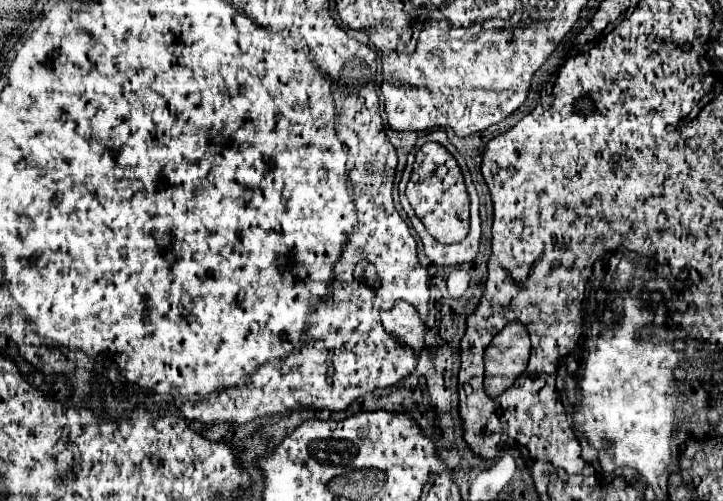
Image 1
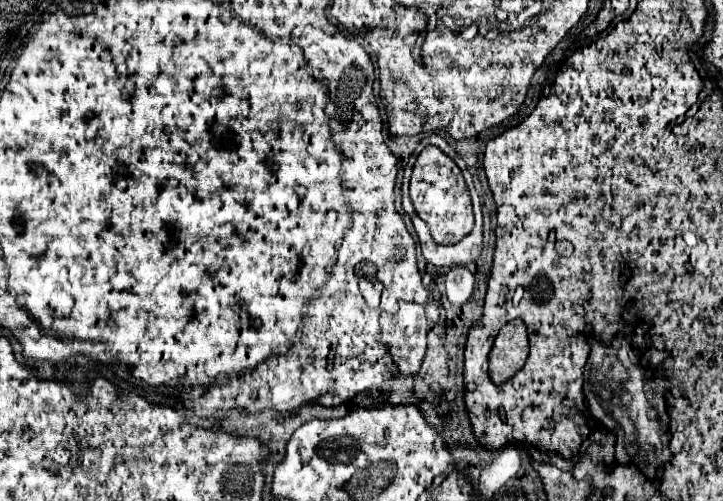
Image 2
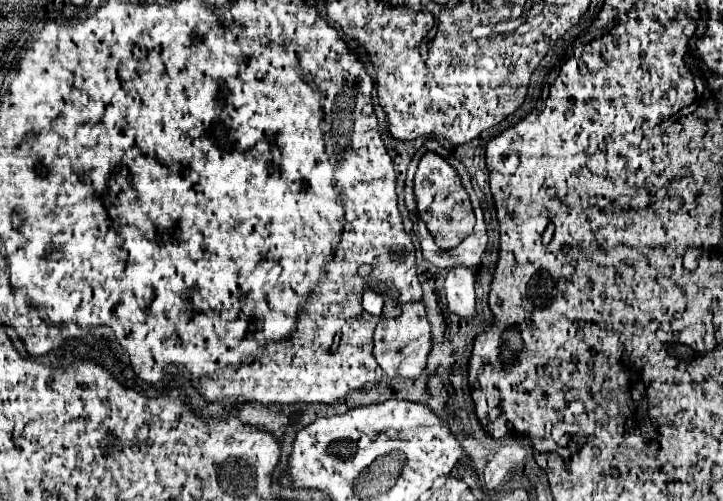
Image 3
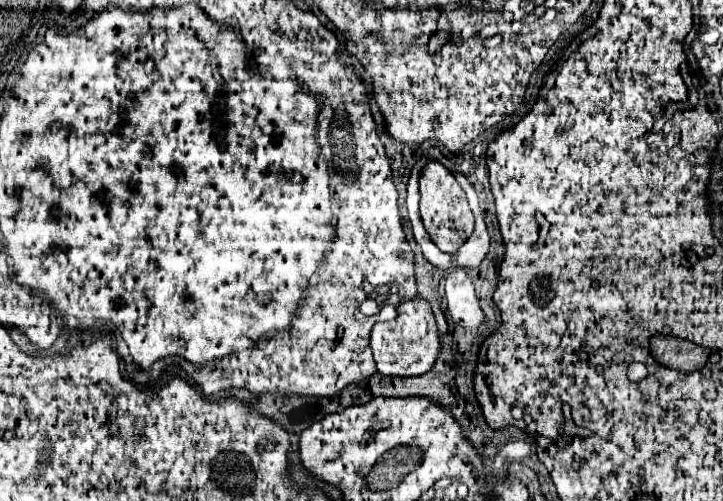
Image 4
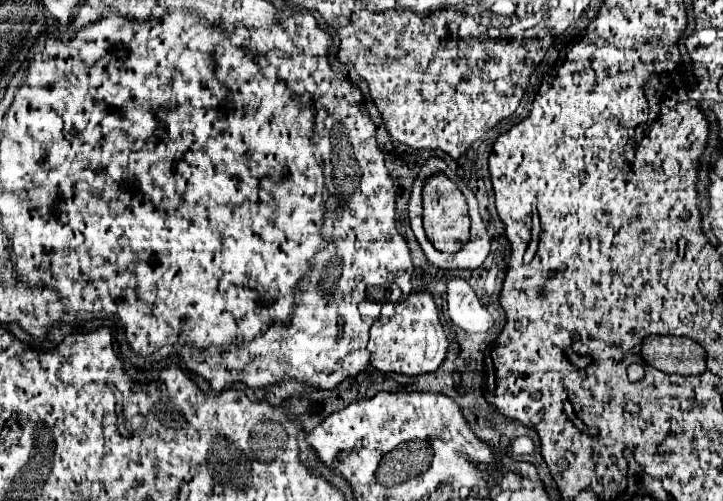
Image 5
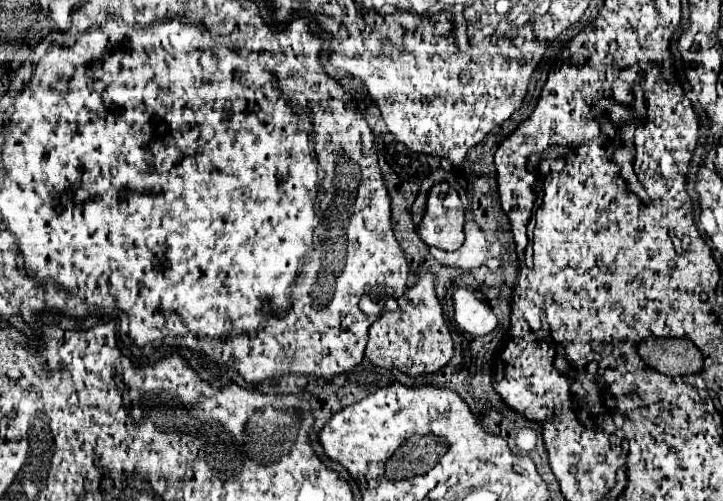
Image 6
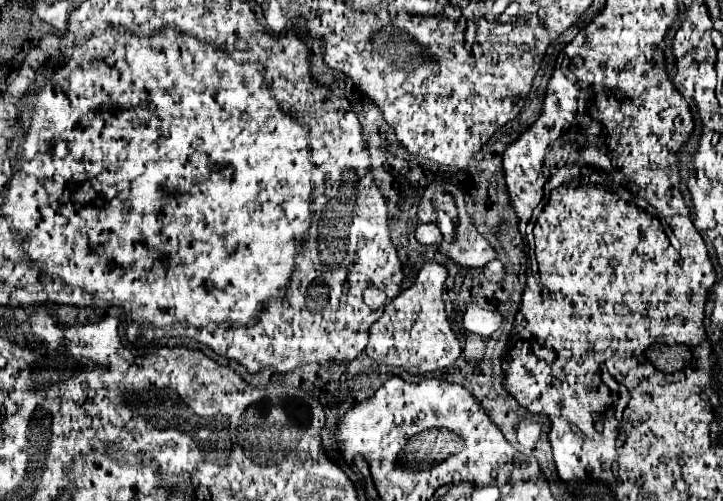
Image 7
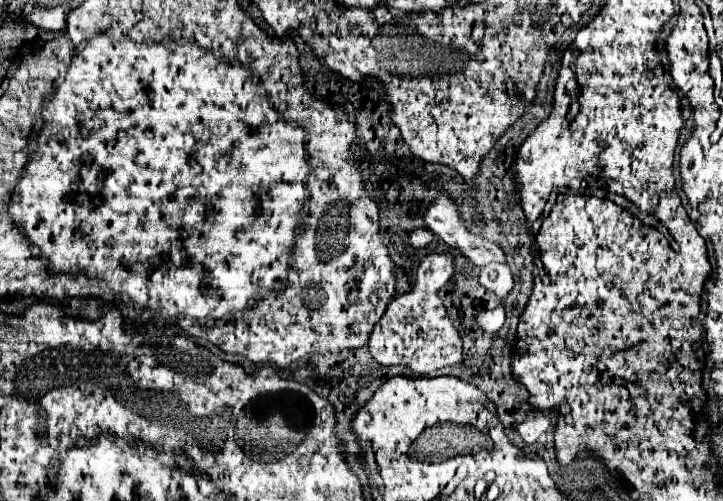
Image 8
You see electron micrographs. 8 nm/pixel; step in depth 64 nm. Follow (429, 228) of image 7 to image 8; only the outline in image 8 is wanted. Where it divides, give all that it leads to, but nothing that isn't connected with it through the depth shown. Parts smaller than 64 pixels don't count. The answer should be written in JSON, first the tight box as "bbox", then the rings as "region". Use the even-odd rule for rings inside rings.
{"bbox":[408,228,434,248],"region":[[[416,228],[416,230],[412,230],[412,234],[408,238],[408,244],[416,246],[416,248],[422,248],[422,246],[428,246],[432,240],[434,240],[434,232],[432,230]]]}

